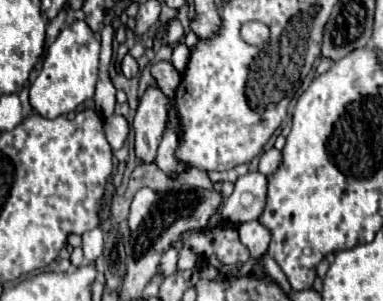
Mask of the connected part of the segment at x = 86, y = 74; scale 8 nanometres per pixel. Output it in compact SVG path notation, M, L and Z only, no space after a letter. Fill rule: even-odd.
M75 20L73 24L65 26L57 40L49 46L43 70L29 88L29 102L33 110L45 118L57 118L73 112L87 98L93 98L99 72L99 52L101 40L83 20Z

